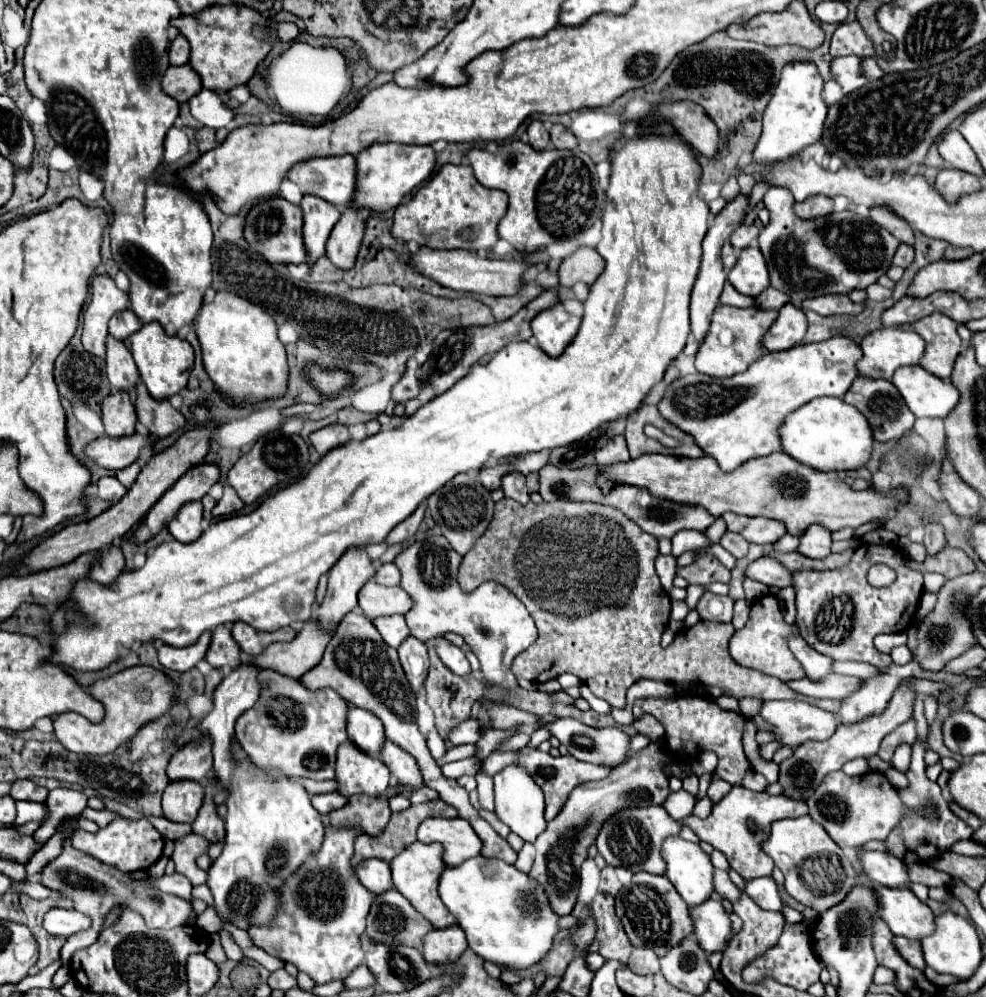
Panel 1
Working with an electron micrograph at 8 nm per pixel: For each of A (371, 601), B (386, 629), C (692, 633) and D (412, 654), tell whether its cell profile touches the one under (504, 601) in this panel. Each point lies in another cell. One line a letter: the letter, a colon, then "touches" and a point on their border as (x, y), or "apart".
A: touches (409, 597)
B: touches (407, 625)
C: touches (536, 630)
D: touches (417, 638)

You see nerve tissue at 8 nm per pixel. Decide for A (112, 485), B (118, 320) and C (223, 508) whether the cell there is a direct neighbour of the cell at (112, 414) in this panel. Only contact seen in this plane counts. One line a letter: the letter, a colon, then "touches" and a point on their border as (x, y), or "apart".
A: apart
B: apart
C: apart

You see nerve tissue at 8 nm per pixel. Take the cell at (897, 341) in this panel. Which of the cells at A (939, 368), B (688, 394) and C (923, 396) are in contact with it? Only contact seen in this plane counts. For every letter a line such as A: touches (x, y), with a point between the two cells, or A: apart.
A: touches (920, 336)
B: touches (859, 358)
C: touches (900, 367)

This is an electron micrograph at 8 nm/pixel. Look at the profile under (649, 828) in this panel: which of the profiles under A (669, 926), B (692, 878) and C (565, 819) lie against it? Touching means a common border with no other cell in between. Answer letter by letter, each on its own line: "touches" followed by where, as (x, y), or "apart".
A: touches (649, 872)
B: touches (661, 854)
C: touches (619, 810)

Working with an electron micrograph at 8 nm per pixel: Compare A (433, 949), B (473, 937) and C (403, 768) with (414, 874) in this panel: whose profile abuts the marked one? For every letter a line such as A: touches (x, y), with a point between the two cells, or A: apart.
A: touches (444, 927)
B: touches (441, 898)
C: apart

